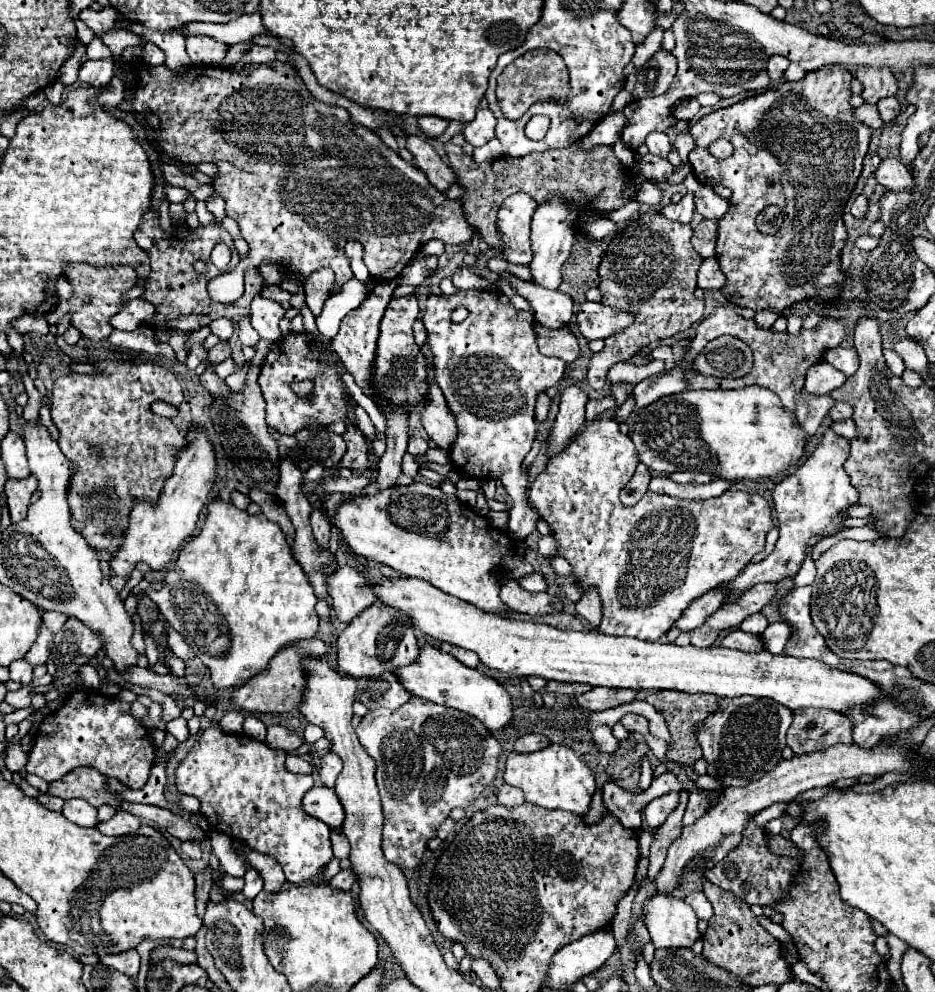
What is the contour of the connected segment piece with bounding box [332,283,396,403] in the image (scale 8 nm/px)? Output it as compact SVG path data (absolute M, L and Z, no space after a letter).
M378 283L372 291L372 295L362 303L362 307L350 311L344 319L342 319L342 325L340 325L340 331L338 335L332 339L332 349L336 351L336 355L340 357L340 361L346 365L346 369L354 375L356 383L364 389L364 393L368 397L372 397L376 403L378 403L378 397L374 397L372 389L370 389L370 383L366 383L366 379L370 379L370 363L374 359L374 343L378 339L378 323L384 315L384 309L390 301L390 295L392 291L396 289L396 283Z

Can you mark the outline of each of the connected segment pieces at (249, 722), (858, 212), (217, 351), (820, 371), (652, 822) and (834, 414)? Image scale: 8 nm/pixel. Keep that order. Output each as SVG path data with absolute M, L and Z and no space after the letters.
M248 715L248 717L244 719L244 733L246 733L248 737L252 737L252 739L264 741L264 737L266 737L266 725L264 725L258 717Z
M858 195L858 197L854 199L854 203L852 203L850 213L852 213L854 217L864 217L866 211L868 211L868 199L866 199L864 195Z
M228 343L216 345L216 347L212 347L212 349L208 351L208 361L210 361L212 365L218 365L218 363L222 363L222 361L228 359L228 357L230 357L230 347L228 347Z
M822 361L806 373L806 385L804 391L810 395L828 395L834 389L838 389L846 381L846 375L838 369L834 369L828 361Z
M670 791L654 801L648 803L644 815L646 815L646 823L652 829L658 829L664 825L664 821L668 819L668 815L678 807L678 791Z
M838 401L832 409L830 409L830 417L834 421L840 421L840 419L850 419L854 415L854 407L850 403L844 403L844 401Z

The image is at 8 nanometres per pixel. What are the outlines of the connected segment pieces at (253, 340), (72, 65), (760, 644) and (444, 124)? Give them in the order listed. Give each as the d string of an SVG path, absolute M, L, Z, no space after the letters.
M250 321L240 323L238 327L240 327L240 341L242 341L242 345L250 345L250 347L254 347L254 345L258 343L260 337L258 337L256 331L250 327Z
M78 41L74 55L60 67L60 83L62 85L72 85L78 79L78 67L80 67L80 59L84 57L84 43Z
M732 629L722 641L722 647L730 647L730 649L738 649L738 651L764 651L764 641L760 635L752 635L740 629Z
M420 117L418 119L418 125L420 125L420 129L422 129L422 133L426 135L426 137L438 137L438 135L442 135L446 129L448 129L448 121L446 119L440 119L440 117Z

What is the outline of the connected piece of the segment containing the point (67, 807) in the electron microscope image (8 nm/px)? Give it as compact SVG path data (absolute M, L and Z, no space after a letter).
M68 799L68 801L64 803L62 815L64 815L68 821L72 821L72 823L76 823L76 825L80 825L80 827L94 827L94 825L98 823L98 819L96 819L98 813L96 813L96 809L94 809L90 803L82 801L82 799Z

